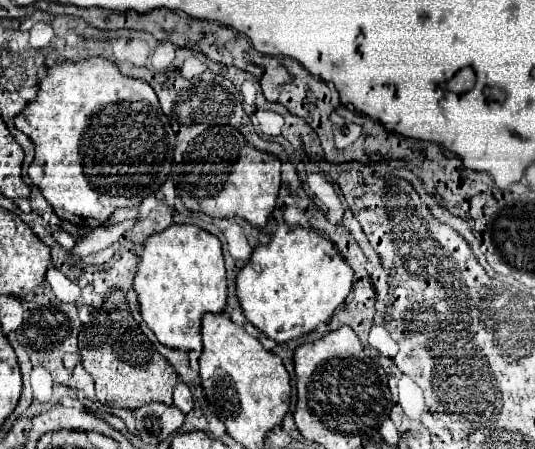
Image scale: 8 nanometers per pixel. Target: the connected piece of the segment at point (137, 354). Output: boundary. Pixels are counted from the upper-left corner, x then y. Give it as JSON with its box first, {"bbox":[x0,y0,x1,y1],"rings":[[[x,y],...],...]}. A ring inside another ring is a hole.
{"bbox":[79,287,177,409],"rings":[[[113,287],[105,297],[103,307],[97,311],[95,321],[79,331],[79,351],[83,357],[83,367],[95,381],[99,403],[125,409],[137,409],[139,405],[151,401],[161,401],[167,405],[173,403],[177,373],[171,363],[155,349],[155,345],[141,333],[137,321],[131,315],[123,289]]]}

